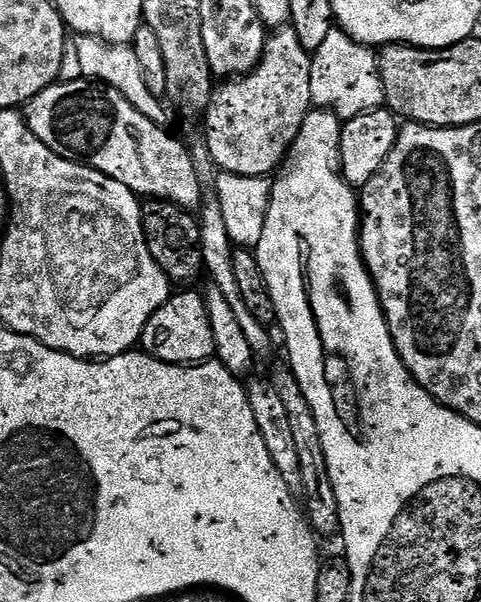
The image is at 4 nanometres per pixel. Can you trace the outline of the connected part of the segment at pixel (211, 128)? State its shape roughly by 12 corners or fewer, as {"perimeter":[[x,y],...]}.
{"perimeter":[[270,33],[205,113],[219,172],[270,177],[313,108],[312,53]]}

